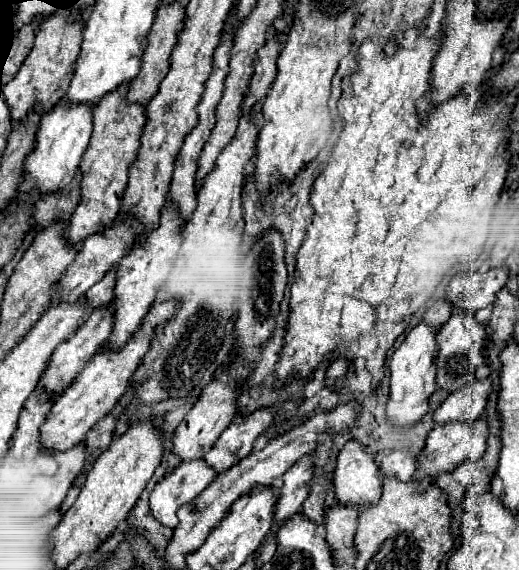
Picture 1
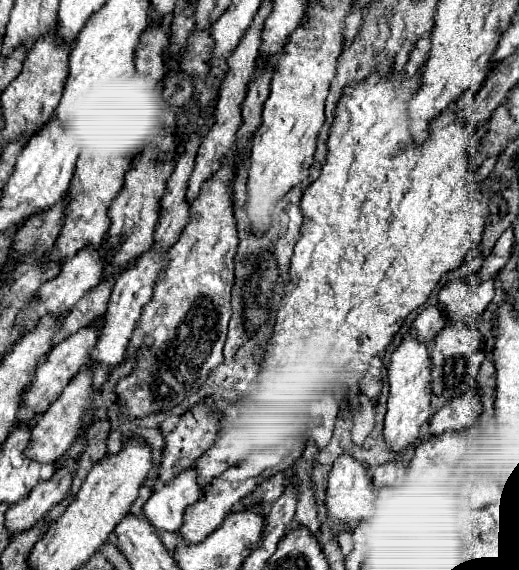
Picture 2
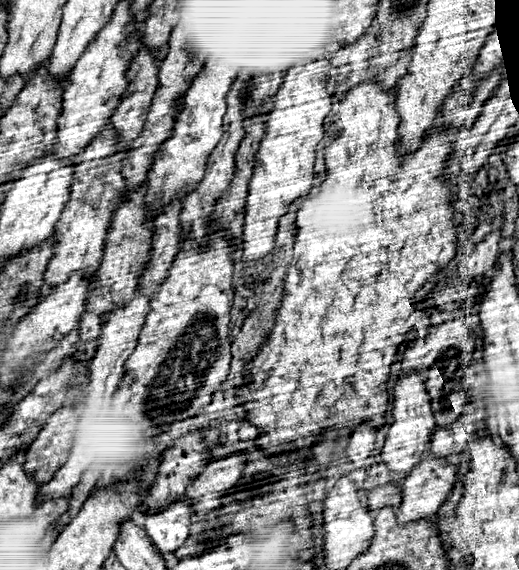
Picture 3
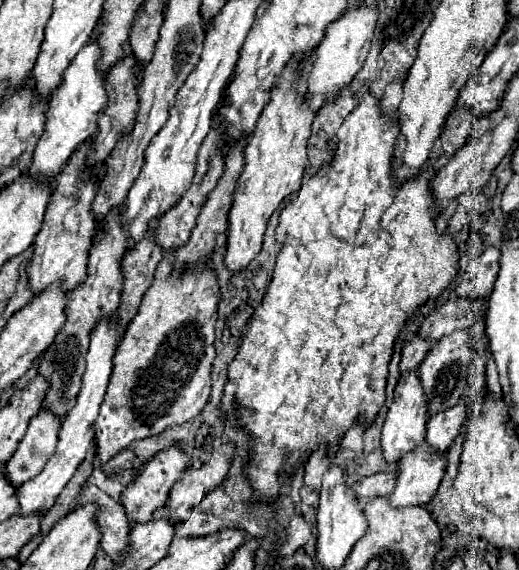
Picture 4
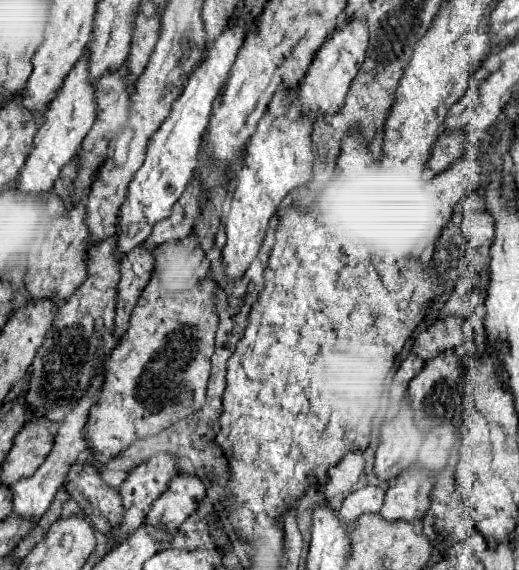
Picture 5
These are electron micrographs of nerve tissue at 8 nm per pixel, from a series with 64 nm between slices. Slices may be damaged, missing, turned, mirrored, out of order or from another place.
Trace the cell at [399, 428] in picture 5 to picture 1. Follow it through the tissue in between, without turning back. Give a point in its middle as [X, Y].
[414, 365]

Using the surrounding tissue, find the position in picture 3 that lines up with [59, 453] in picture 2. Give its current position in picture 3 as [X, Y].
[63, 466]

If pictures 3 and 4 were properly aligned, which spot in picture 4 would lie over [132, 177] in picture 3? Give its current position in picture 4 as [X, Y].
[124, 173]

